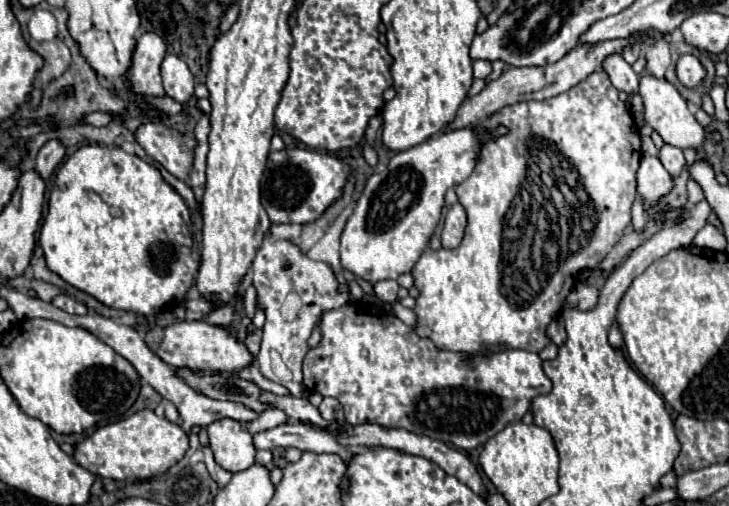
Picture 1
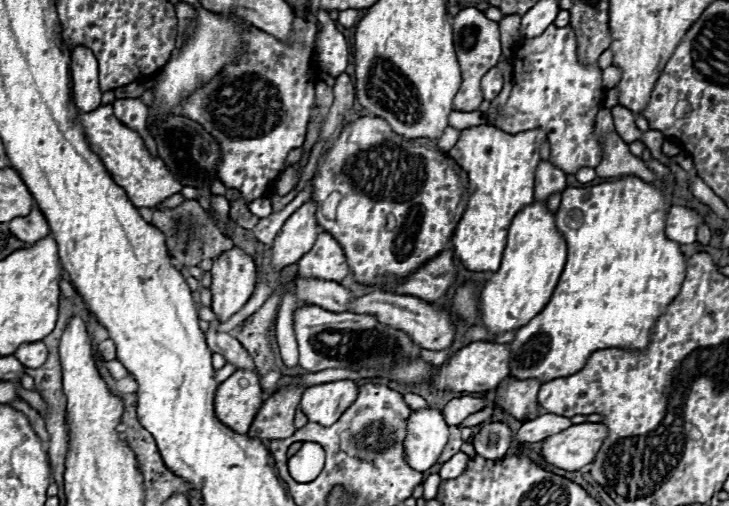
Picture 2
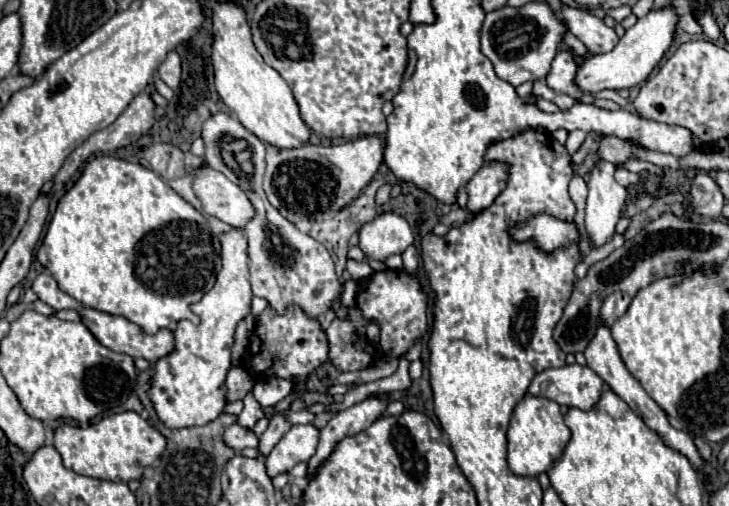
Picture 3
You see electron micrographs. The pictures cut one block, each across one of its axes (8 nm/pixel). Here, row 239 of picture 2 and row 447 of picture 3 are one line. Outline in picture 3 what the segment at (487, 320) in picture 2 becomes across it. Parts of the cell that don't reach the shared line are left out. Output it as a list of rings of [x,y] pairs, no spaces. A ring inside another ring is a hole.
[[[526,394],[514,408],[508,428],[508,466],[518,476],[536,476],[546,472],[552,462],[562,454],[564,446],[570,440],[570,430],[564,424],[560,404],[544,398]]]

